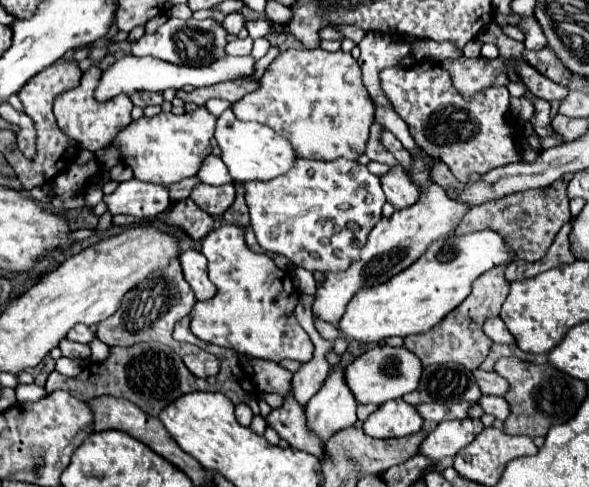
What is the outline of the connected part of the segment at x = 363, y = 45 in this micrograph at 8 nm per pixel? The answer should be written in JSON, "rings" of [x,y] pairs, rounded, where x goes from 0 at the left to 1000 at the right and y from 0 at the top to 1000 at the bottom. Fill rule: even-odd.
{"rings":[[[623,68],[610,88],[610,101],[613,101],[610,129],[616,146],[616,175],[623,179],[630,203],[640,216],[664,220],[643,179],[643,146],[654,138],[667,138],[684,117],[698,113],[696,88],[688,84],[664,88],[660,76],[650,68]]]}

